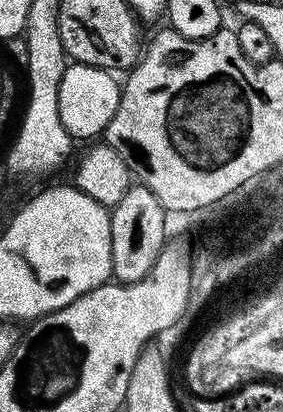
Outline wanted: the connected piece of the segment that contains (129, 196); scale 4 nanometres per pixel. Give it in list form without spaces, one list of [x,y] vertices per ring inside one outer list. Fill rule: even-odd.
[[[139,184],[129,185],[126,196],[111,207],[112,223],[110,224],[110,260],[112,261],[111,277],[123,284],[137,282],[154,268],[162,248],[166,245],[164,229],[168,222],[164,205],[150,192],[150,188]]]

